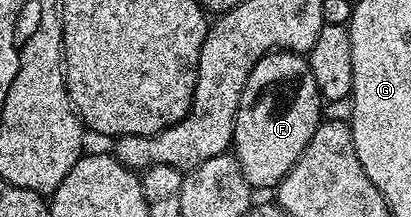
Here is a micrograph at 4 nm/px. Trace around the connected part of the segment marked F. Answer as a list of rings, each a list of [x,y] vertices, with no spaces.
[[[276,50],[261,57],[247,76],[231,135],[233,155],[241,166],[241,174],[245,174],[245,182],[255,190],[274,189],[278,186],[285,174],[289,174],[297,158],[301,158],[305,146],[309,146],[309,138],[313,138],[320,122],[321,97],[317,82],[313,82],[311,68],[307,65],[307,56],[298,52]]]

